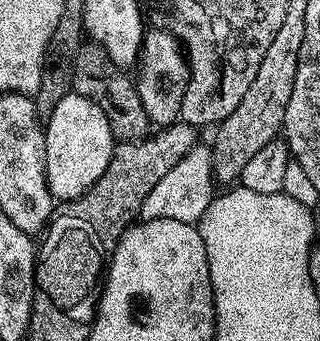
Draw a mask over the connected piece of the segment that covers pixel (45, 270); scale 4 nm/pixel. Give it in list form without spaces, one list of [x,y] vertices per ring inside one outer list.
[[[177,120],[171,126],[157,129],[141,142],[116,142],[112,147],[110,164],[106,164],[106,172],[98,176],[96,183],[85,194],[61,205],[53,213],[51,222],[42,234],[44,243],[39,243],[38,246],[36,285],[39,291],[43,291],[70,319],[86,324],[96,317],[96,303],[100,300],[102,283],[106,277],[108,263],[112,260],[116,241],[137,221],[142,204],[146,196],[150,196],[154,184],[158,184],[158,180],[162,180],[162,176],[166,176],[166,172],[170,172],[170,168],[174,168],[174,164],[178,164],[182,156],[189,154],[198,145],[196,134],[197,127]]]

